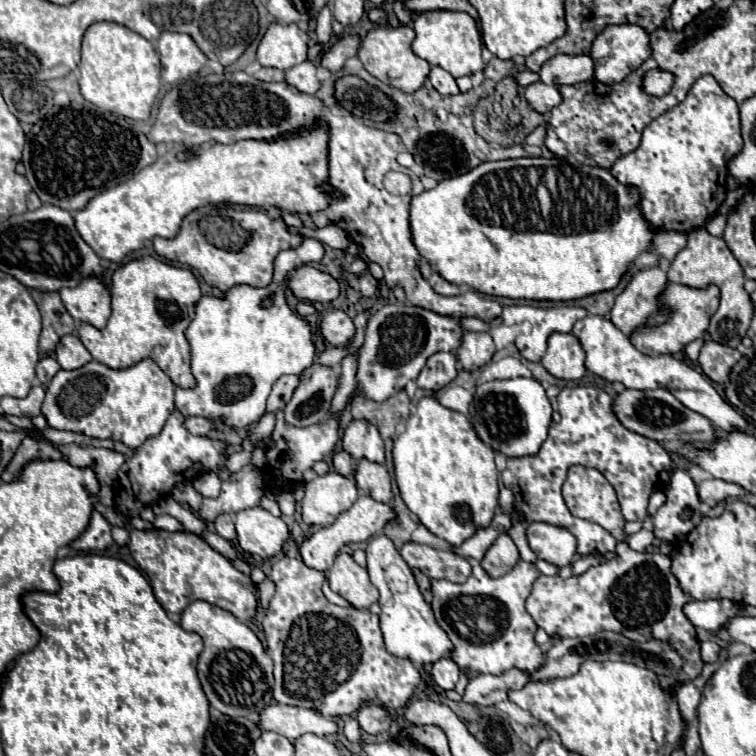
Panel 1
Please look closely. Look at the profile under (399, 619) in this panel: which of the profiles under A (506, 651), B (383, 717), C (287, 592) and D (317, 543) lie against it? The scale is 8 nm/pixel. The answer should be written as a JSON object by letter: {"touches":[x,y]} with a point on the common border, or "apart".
{"A":{"touches":[443,630]},"B":"apart","C":{"touches":[388,651]},"D":{"touches":[371,536]}}

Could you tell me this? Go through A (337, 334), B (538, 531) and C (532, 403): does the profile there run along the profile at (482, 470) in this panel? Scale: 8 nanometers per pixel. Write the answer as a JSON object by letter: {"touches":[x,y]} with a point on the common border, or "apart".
{"A":"apart","B":"apart","C":{"touches":[479,436]}}

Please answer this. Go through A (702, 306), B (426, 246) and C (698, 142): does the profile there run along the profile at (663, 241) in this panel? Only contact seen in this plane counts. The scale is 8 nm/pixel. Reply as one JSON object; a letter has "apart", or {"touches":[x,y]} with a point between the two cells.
{"A":"apart","B":{"touches":[652,241]},"C":{"touches":[672,230]}}

